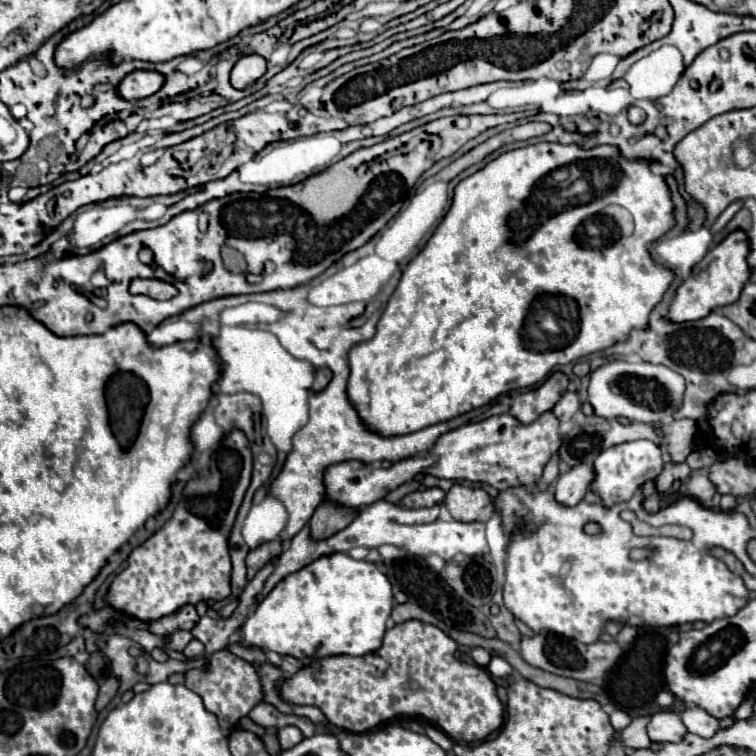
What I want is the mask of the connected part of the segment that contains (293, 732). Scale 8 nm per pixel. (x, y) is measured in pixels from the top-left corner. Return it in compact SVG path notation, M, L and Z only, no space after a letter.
M284 727L284 729L278 729L278 741L280 741L280 747L286 751L286 749L292 749L294 745L298 745L300 741L304 739L302 731L298 727Z

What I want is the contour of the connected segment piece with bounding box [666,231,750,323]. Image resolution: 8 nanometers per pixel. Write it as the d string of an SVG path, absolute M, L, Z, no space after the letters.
M734 231L724 241L720 241L692 269L690 277L676 289L676 297L670 303L666 319L672 323L698 321L698 319L704 319L706 315L710 315L716 307L734 303L740 297L740 291L750 277L750 267L746 261L748 253L750 253L750 247L748 247L748 237L744 231Z

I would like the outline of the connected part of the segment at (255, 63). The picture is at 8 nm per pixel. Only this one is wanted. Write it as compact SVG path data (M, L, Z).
M246 55L234 65L230 81L234 89L246 89L256 79L260 79L264 73L266 73L266 59L260 55Z

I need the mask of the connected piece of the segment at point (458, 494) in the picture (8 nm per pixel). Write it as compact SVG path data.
M452 485L444 497L444 505L456 521L486 523L494 515L492 497L484 489L470 489L464 485Z

